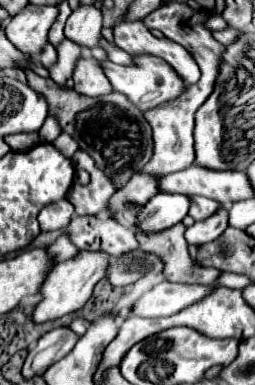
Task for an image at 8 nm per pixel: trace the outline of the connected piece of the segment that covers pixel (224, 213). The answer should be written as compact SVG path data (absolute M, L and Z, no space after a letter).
M222 206L210 218L194 222L194 226L186 228L184 236L188 244L206 244L206 242L216 240L226 228L228 228L228 210Z

